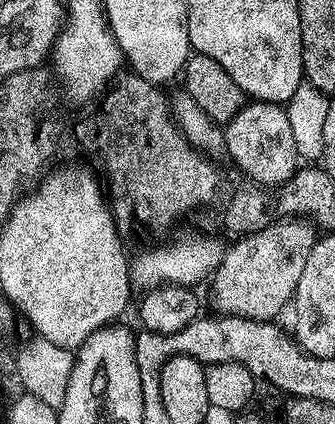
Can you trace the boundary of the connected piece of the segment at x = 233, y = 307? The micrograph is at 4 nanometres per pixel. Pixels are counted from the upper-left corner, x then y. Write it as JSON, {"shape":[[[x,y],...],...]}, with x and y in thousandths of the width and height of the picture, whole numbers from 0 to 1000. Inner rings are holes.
{"shape":[[[863,512],[833,526],[812,526],[794,540],[743,545],[719,552],[716,564],[693,585],[672,590],[654,604],[645,637],[627,651],[633,667],[633,715],[648,724],[657,743],[734,748],[773,762],[821,755],[824,741],[848,722],[875,712],[884,675],[901,653],[901,634],[913,625],[913,606],[925,587],[943,575],[949,545],[928,524],[899,521],[884,512]]]}

